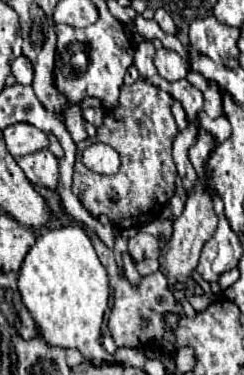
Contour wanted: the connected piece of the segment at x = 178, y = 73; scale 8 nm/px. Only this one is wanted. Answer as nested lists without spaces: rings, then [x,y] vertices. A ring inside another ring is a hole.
[[[167,48],[157,50],[157,54],[155,54],[155,66],[157,66],[159,74],[165,80],[169,80],[169,82],[177,82],[177,80],[185,78],[187,72],[189,72],[187,62],[177,52],[167,50]]]

